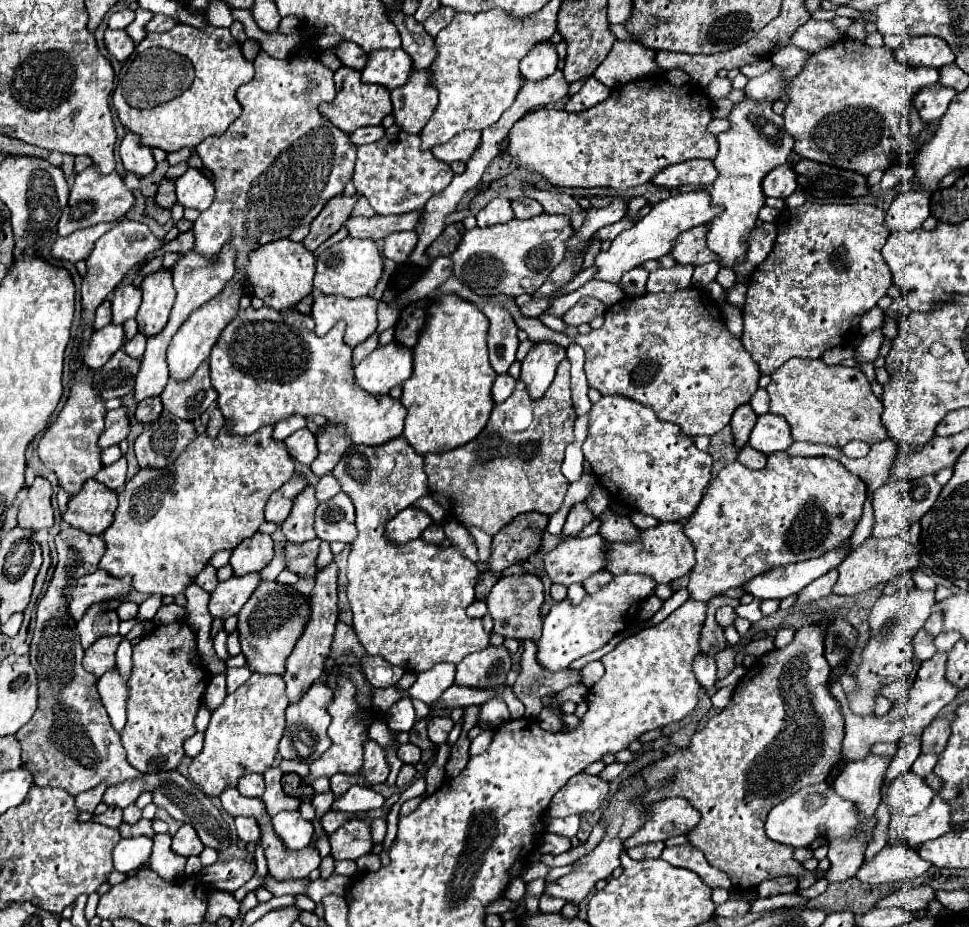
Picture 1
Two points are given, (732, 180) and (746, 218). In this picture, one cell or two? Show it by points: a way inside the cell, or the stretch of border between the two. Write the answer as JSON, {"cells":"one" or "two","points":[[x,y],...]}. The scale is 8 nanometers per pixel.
{"cells":"one","points":[[744,198]]}

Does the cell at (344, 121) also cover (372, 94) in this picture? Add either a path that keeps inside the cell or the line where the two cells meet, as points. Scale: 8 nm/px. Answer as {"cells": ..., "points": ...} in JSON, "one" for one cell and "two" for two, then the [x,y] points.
{"cells":"one","points":[[354,119]]}

